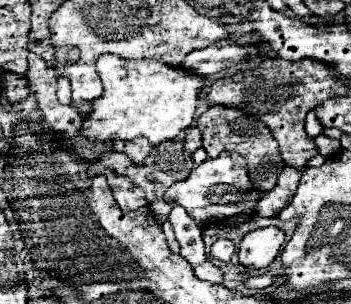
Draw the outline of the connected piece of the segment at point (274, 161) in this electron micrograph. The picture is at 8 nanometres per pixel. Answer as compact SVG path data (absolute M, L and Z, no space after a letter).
M212 106L196 120L196 126L202 132L202 148L208 152L210 158L216 158L222 150L238 152L246 158L248 176L252 180L252 186L260 190L260 194L268 194L276 186L276 180L284 168L284 160L278 152L278 142L274 140L266 124L254 120L244 112L236 112L224 106Z

